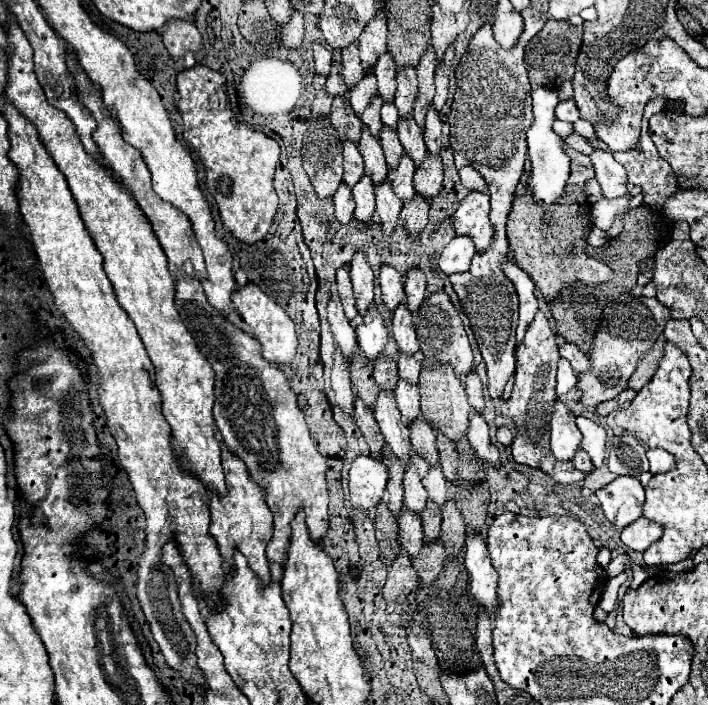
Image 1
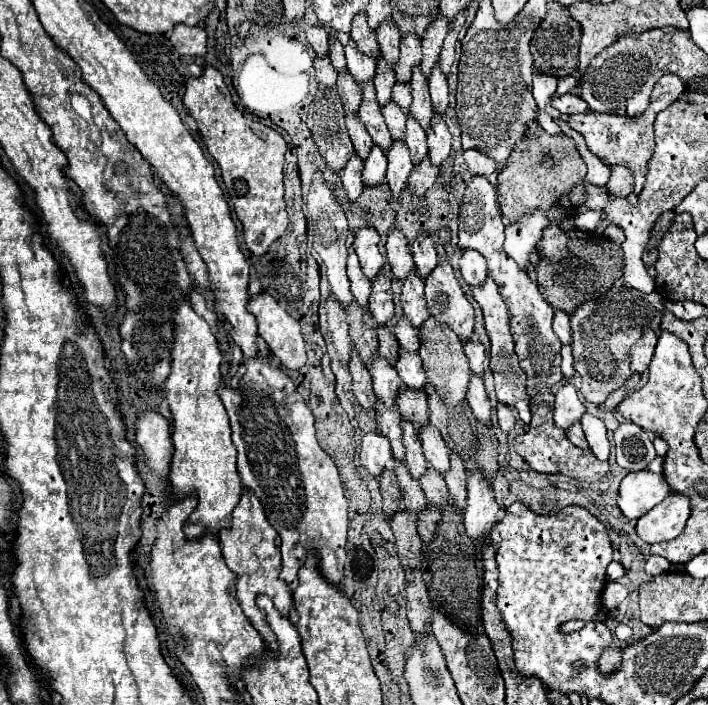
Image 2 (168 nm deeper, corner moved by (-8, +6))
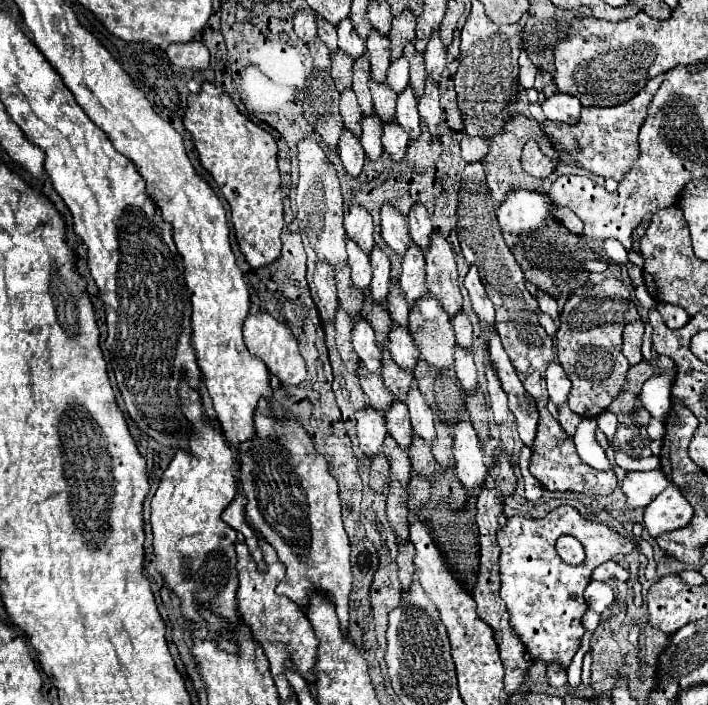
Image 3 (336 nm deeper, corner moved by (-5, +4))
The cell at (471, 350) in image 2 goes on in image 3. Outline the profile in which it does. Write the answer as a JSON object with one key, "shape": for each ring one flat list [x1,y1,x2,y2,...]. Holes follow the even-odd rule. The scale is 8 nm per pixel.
{"shape":[[459,312,451,322,453,322,453,328,455,328,457,346,463,348,463,350,471,350,471,346,473,346,473,330,471,330,471,322,469,322,467,314]]}

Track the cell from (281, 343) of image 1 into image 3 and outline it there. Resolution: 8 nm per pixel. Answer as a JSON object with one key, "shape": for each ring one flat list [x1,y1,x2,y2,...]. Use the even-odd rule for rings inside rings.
{"shape":[[257,312,257,314,251,314,247,316,247,320,243,322,243,334,245,334,245,344,247,348,253,352,253,356,261,358,265,362,265,366,283,382,283,384,301,384,305,380,305,360,303,356,299,354,299,348,297,348,297,340,293,336,293,332,277,322,269,312]]}

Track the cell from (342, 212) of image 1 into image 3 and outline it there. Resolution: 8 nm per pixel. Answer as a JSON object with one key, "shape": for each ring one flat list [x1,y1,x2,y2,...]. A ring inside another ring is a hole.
{"shape":[[347,130,341,134,341,140,339,140,339,158,345,166,345,170,357,178,361,174,361,168,363,168,363,162,365,162,365,154,363,154,363,148,361,148,361,142,357,136,349,134]]}

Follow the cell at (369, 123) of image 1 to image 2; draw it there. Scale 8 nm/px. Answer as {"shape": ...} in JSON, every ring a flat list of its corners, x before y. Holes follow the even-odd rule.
{"shape":[[378,56,378,66,376,66,376,76,374,76,374,86,376,86,376,96,378,96,380,106,388,104,394,82,396,82,396,78,394,78,394,68,388,66,388,62,384,62,382,56]]}

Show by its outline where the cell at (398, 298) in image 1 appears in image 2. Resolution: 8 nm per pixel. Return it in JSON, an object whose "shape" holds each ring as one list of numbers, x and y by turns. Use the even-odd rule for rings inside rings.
{"shape":[[390,228,388,230,386,254,388,254,388,262,392,266,392,272,394,272,394,276,398,280,406,278,412,272,412,268,414,268,412,252,408,248,408,240,402,234,402,230,398,230,398,228]]}

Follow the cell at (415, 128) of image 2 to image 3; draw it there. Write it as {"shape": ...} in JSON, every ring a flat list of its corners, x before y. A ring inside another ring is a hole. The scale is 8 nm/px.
{"shape":[[411,88,399,94,397,98,397,122,401,128,409,134,411,140,417,140,421,136,421,126,419,126,419,110,417,110,417,98]]}

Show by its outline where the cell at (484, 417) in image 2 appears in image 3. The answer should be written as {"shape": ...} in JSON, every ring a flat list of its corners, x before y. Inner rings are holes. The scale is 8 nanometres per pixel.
{"shape":[[457,348,455,372,457,372,457,378,461,382,461,388,467,394,475,394,479,382,477,382,477,368,473,364,473,354,471,352,461,352,461,348]]}

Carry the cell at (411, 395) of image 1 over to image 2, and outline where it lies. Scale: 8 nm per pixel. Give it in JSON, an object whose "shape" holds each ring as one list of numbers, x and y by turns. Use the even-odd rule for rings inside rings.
{"shape":[[400,350,400,356,394,362,394,368,408,388,422,388,424,386,426,374,424,374,418,354,406,354,404,350]]}

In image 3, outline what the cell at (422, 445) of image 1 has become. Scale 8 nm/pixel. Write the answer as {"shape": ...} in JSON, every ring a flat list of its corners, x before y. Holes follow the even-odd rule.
{"shape":[[383,348,383,368,381,368,381,376,385,386,389,388,389,392,393,394,395,400,405,400,409,390,411,390,411,382,413,376,411,372,401,372,401,368,397,368,397,364,393,364,387,348]]}

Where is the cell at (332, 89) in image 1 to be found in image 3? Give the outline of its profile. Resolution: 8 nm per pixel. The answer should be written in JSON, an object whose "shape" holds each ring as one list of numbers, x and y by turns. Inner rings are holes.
{"shape":[[317,20,317,32,319,32,319,40,331,50,337,52,337,30,335,26,331,26,327,20]]}

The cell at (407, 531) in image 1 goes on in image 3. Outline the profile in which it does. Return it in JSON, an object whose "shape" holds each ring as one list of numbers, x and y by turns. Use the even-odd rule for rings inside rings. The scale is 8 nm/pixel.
{"shape":[[387,434,385,444,381,448,381,452,387,456,389,464,391,464,391,474,397,482,401,482,403,488,409,486,409,478,411,478,411,460,405,452,401,452,401,448,397,448,397,442]]}

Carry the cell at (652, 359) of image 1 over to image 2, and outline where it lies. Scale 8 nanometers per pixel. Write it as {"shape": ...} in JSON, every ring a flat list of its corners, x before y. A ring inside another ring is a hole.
{"shape":[[644,330,646,334,642,334,642,338,632,346,630,350,630,370,632,372,644,372,652,360,658,336,652,330]]}

